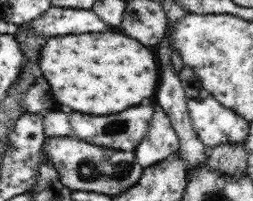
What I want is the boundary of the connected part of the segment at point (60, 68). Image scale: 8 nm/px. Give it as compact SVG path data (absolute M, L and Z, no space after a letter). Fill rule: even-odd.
M109 29L107 32L51 36L43 42L38 57L39 74L49 81L49 93L63 106L83 114L119 114L129 106L137 106L143 100L153 98L157 92L159 62L154 48L141 44L122 31Z

